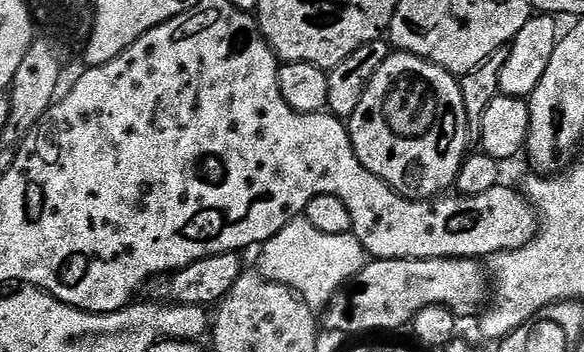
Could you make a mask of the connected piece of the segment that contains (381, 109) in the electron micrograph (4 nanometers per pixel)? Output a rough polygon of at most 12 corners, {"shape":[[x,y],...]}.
{"shape":[[395,51],[349,118],[357,159],[409,201],[454,186],[456,74]]}

